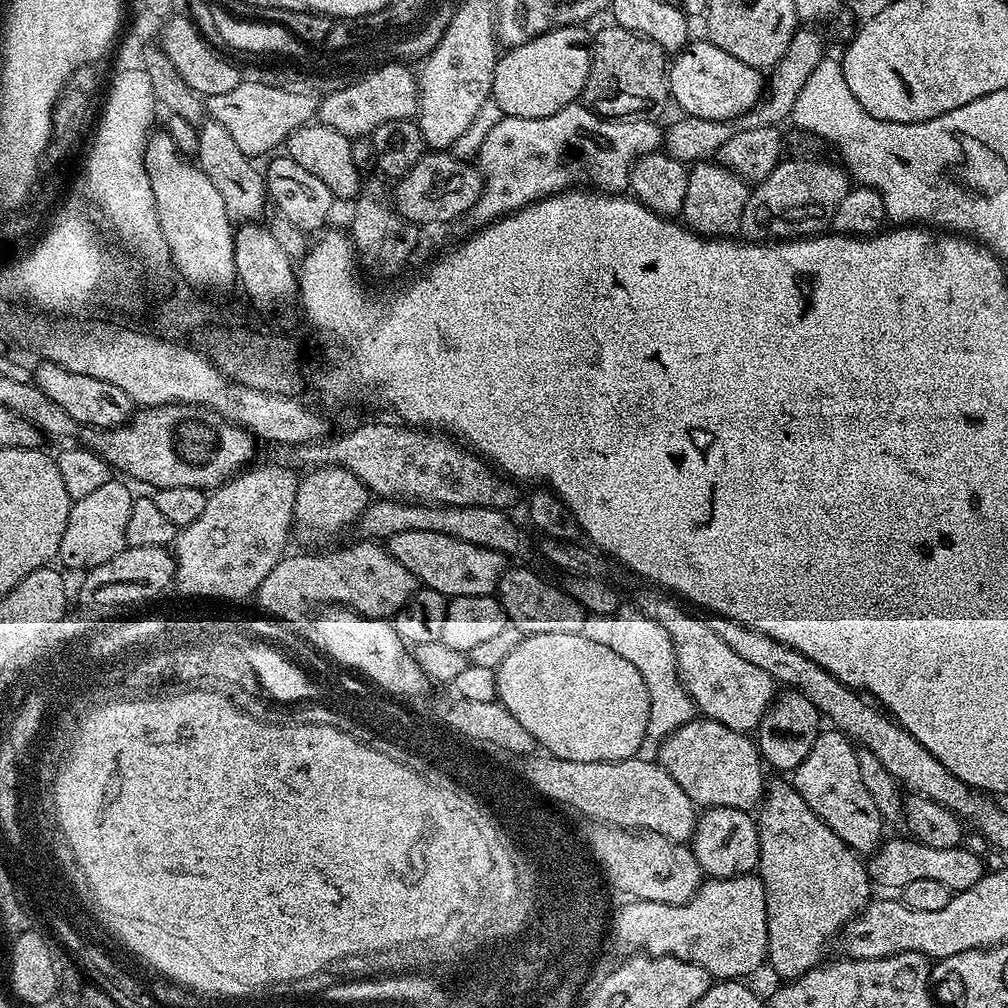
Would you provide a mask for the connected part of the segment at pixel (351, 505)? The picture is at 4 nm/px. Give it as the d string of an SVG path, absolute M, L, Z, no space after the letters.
M327 464L325 468L305 471L299 477L293 506L295 531L300 531L308 540L328 540L331 536L338 535L343 528L355 525L364 515L369 503L367 486L339 464Z

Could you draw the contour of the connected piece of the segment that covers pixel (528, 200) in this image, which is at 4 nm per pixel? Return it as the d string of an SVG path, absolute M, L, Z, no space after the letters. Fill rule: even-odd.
M583 103L568 104L552 116L546 118L518 118L504 116L486 134L486 142L482 142L478 157L479 167L484 174L484 189L474 202L470 218L476 226L491 224L502 216L509 216L519 208L525 208L535 200L545 200L547 196L555 196L565 190L595 190L601 194L620 194L627 189L632 164L638 162L651 152L661 151L664 143L665 129L659 128L657 121L642 116L613 118L599 116Z

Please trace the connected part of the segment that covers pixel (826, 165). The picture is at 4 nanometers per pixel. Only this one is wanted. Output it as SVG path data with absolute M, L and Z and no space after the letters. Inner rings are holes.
M781 160L761 184L749 191L740 223L743 239L748 242L794 240L819 236L831 229L834 210L838 210L838 202L846 198L850 187L847 171L836 164L828 160Z

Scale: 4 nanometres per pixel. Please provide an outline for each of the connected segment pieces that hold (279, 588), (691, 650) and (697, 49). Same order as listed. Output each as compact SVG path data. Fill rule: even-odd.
M364 538L361 544L352 544L349 548L338 549L337 552L320 552L317 556L285 555L270 570L255 592L263 601L260 608L265 613L269 612L272 618L277 618L281 613L297 614L308 603L320 602L323 606L351 608L360 616L387 620L395 617L396 611L416 593L417 587L416 576L410 574L410 570L406 570L406 566L402 566L402 562L398 562L398 558L391 556L383 543L371 542Z
M650 586L642 587L636 592L635 607L670 634L676 672L683 688L695 702L697 711L705 719L722 722L722 726L730 726L730 730L735 732L748 734L759 728L760 719L768 712L768 705L778 695L777 682L761 667L746 662L741 655L736 654L710 629L708 621L688 614L665 593Z
M701 38L693 39L687 48L675 53L668 66L668 90L671 99L681 108L679 111L683 115L732 122L759 104L766 91L766 80L761 69L746 66L746 62L738 62L734 54L726 54L726 50L718 50L718 46L714 46L711 40Z

